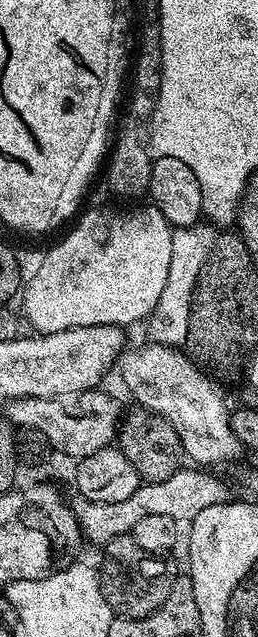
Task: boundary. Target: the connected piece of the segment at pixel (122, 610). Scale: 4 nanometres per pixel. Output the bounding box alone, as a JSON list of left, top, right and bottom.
[100,533,176,618]

